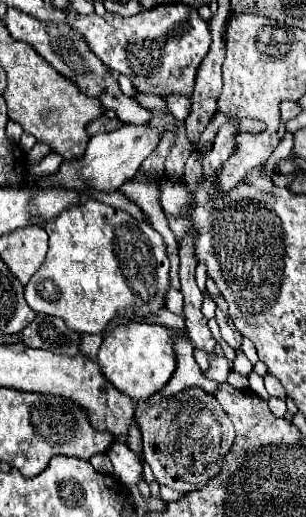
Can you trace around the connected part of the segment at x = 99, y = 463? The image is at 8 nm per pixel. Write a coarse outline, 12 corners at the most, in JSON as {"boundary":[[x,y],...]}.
{"boundary":[[104,453],[94,455],[90,463],[100,473],[112,474],[113,466]]}

